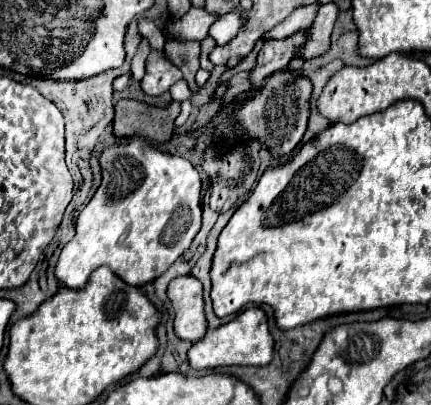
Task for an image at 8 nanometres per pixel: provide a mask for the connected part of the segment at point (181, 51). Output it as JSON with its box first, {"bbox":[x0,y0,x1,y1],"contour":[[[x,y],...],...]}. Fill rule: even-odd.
{"bbox":[165,41,199,93],"contour":[[[179,41],[179,45],[173,43],[165,43],[165,53],[169,57],[171,63],[175,63],[181,71],[183,71],[183,77],[187,79],[189,87],[197,93],[199,91],[199,85],[195,83],[195,73],[199,71],[199,43],[193,41],[193,43],[183,43]]]}

